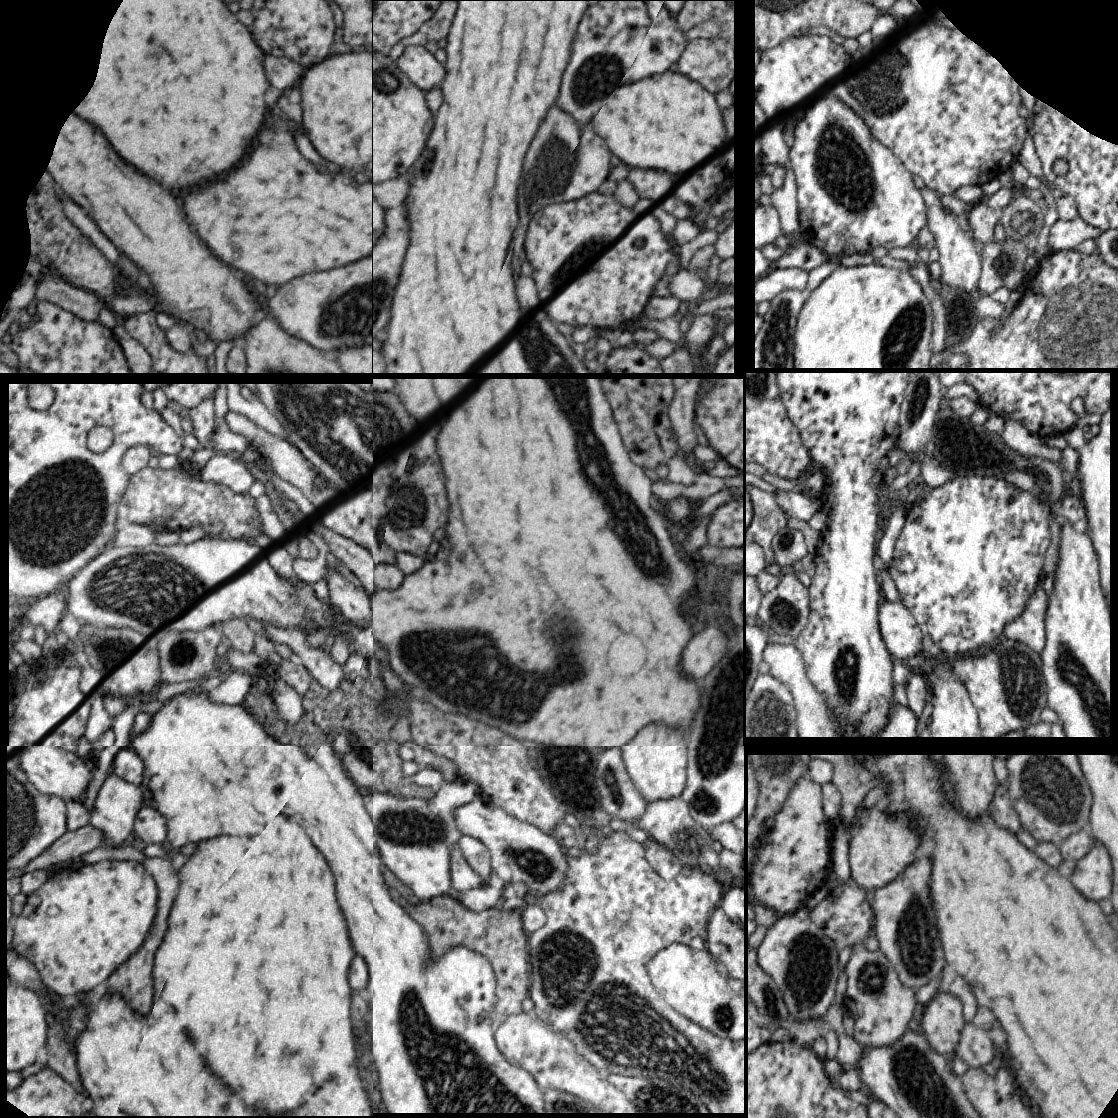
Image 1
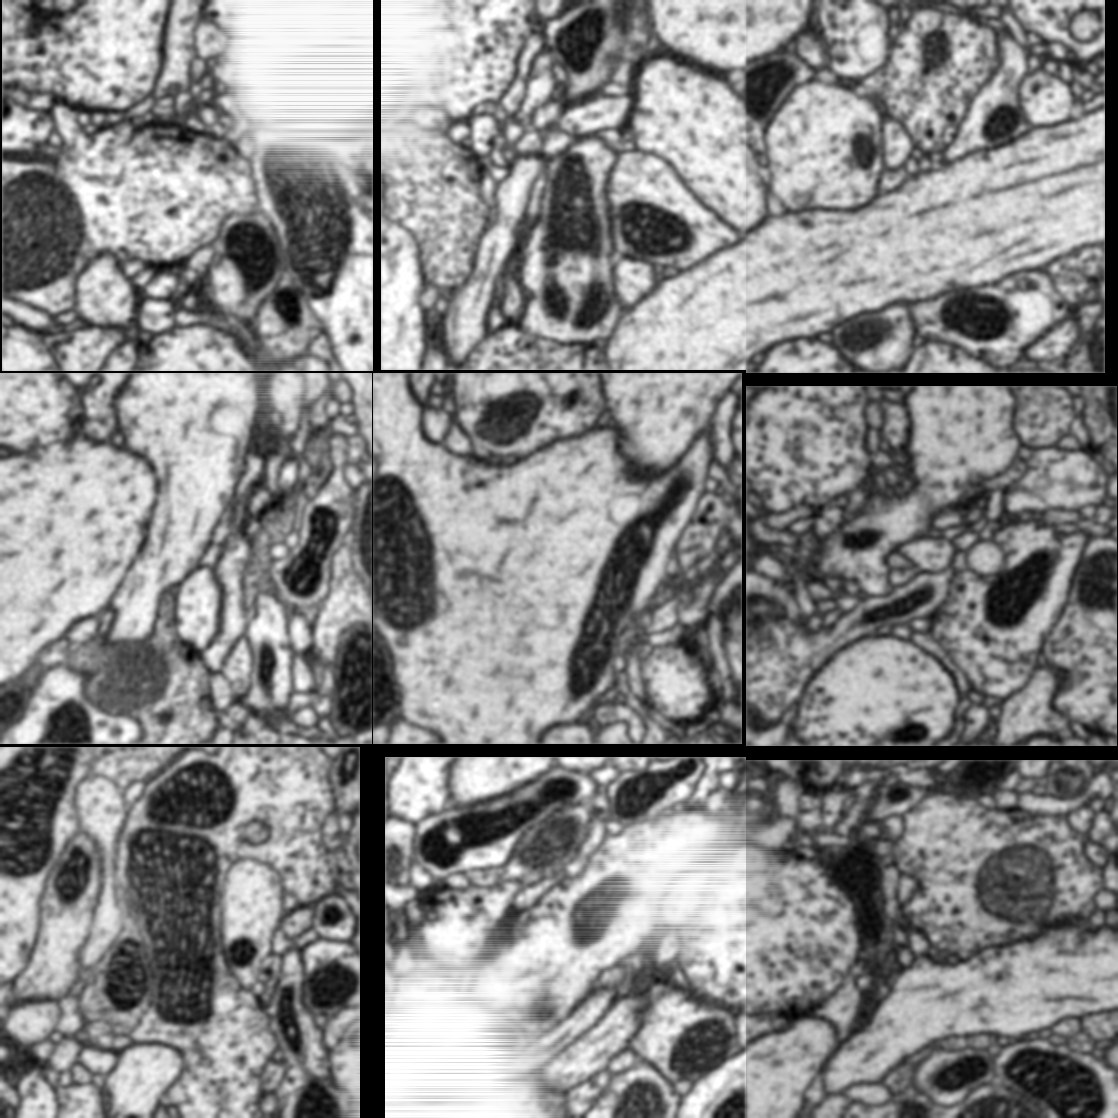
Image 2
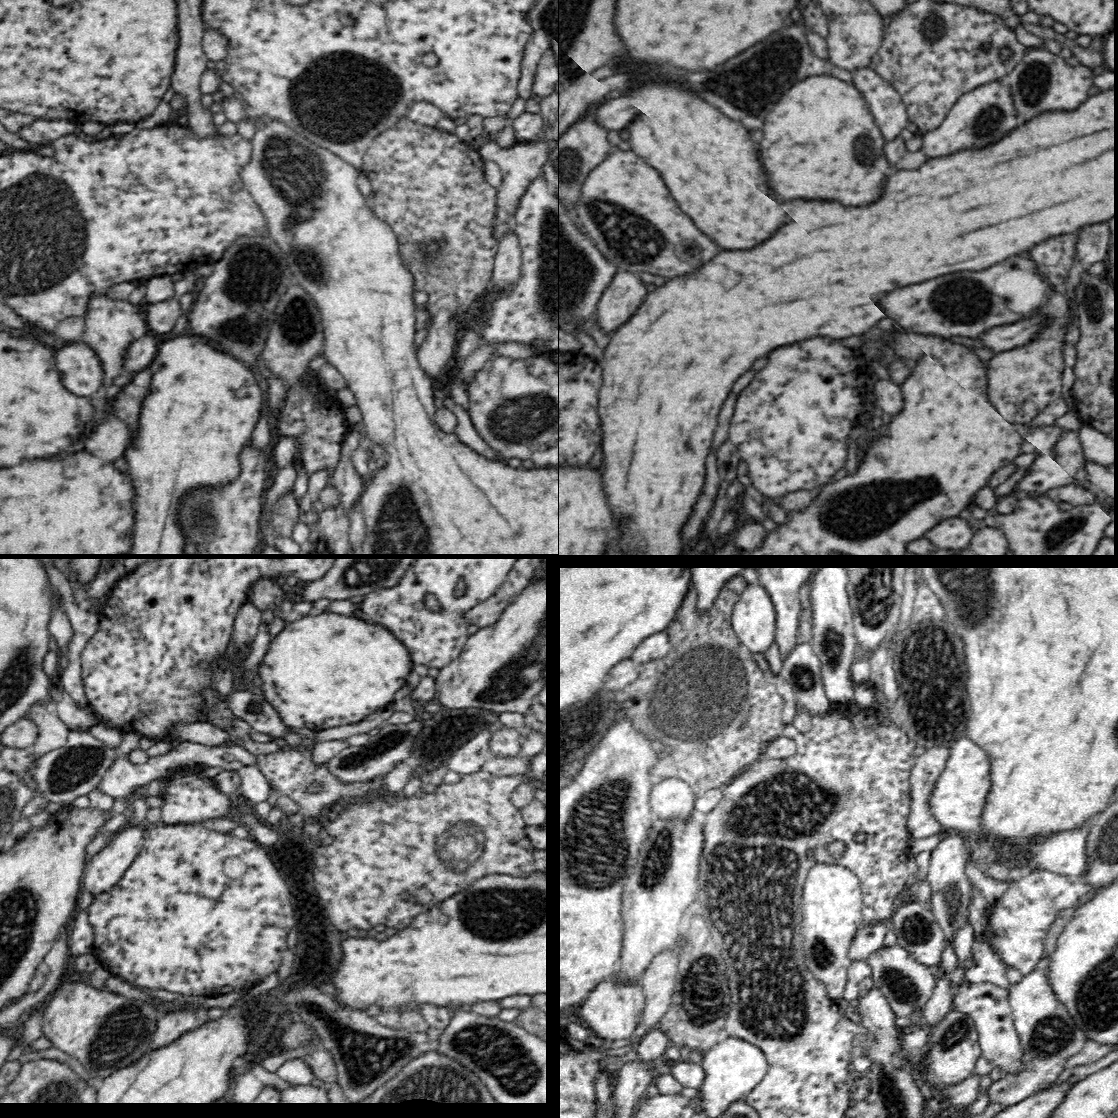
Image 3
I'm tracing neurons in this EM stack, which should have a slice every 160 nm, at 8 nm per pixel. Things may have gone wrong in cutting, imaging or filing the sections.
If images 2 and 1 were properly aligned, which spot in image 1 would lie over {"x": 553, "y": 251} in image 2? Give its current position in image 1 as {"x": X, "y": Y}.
{"x": 316, "y": 437}

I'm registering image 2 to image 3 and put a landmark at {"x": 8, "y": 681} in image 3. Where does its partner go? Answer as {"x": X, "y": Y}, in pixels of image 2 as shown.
{"x": 566, "y": 686}

